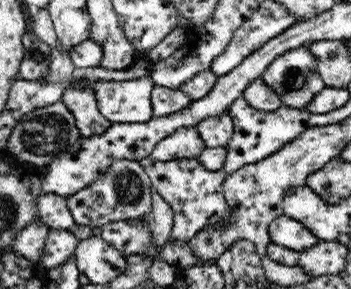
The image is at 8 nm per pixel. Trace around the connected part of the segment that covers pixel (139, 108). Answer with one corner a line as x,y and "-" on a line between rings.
150,77
127,82
73,79
73,89
93,89
99,112
111,123
141,123
151,120
153,88
155,84

